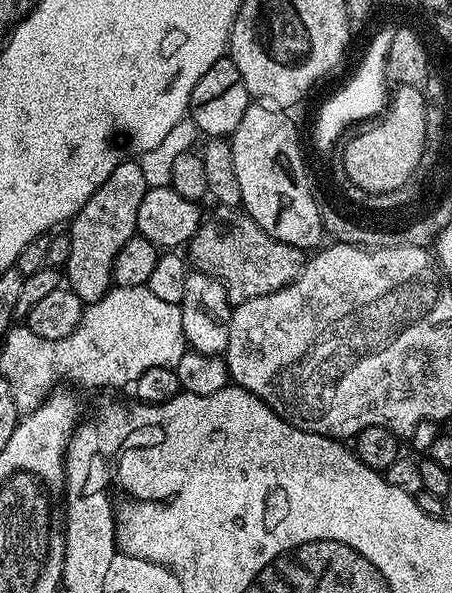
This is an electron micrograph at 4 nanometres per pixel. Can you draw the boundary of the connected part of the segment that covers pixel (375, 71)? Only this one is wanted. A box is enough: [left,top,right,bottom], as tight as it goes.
[313,30,393,143]

